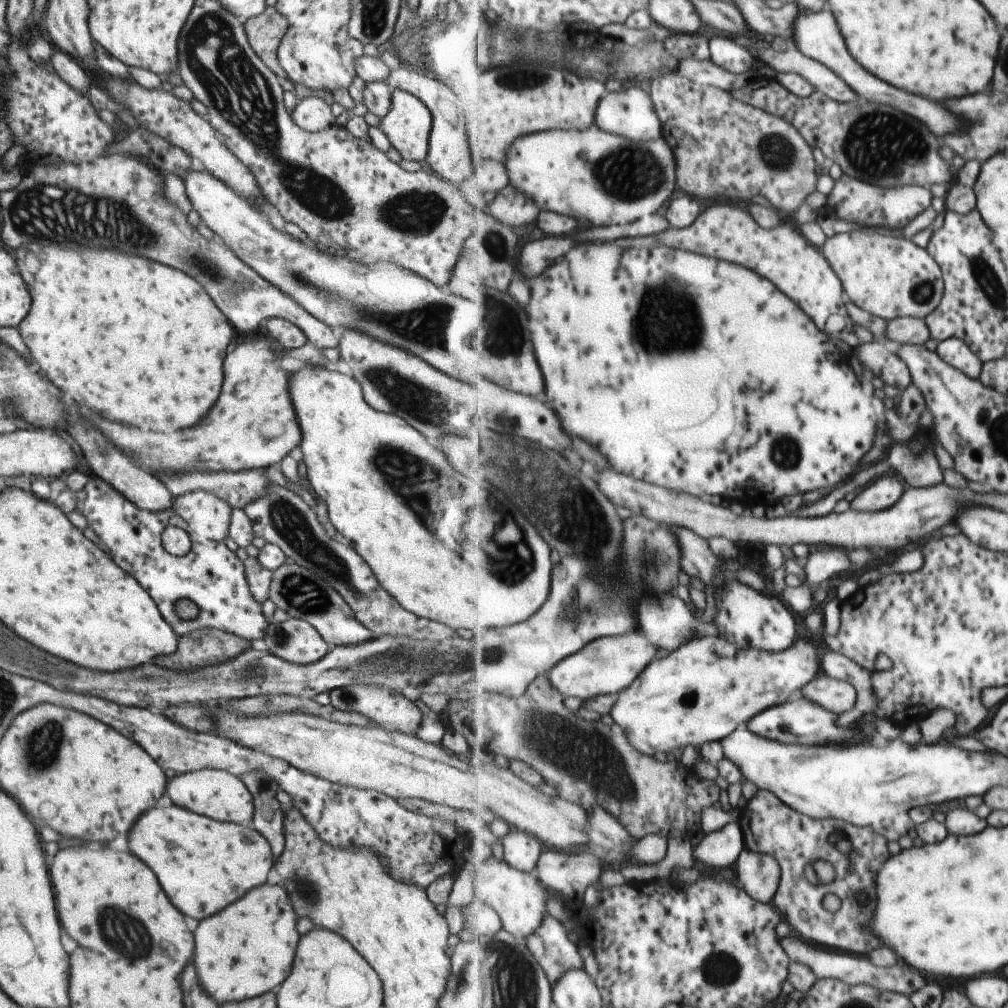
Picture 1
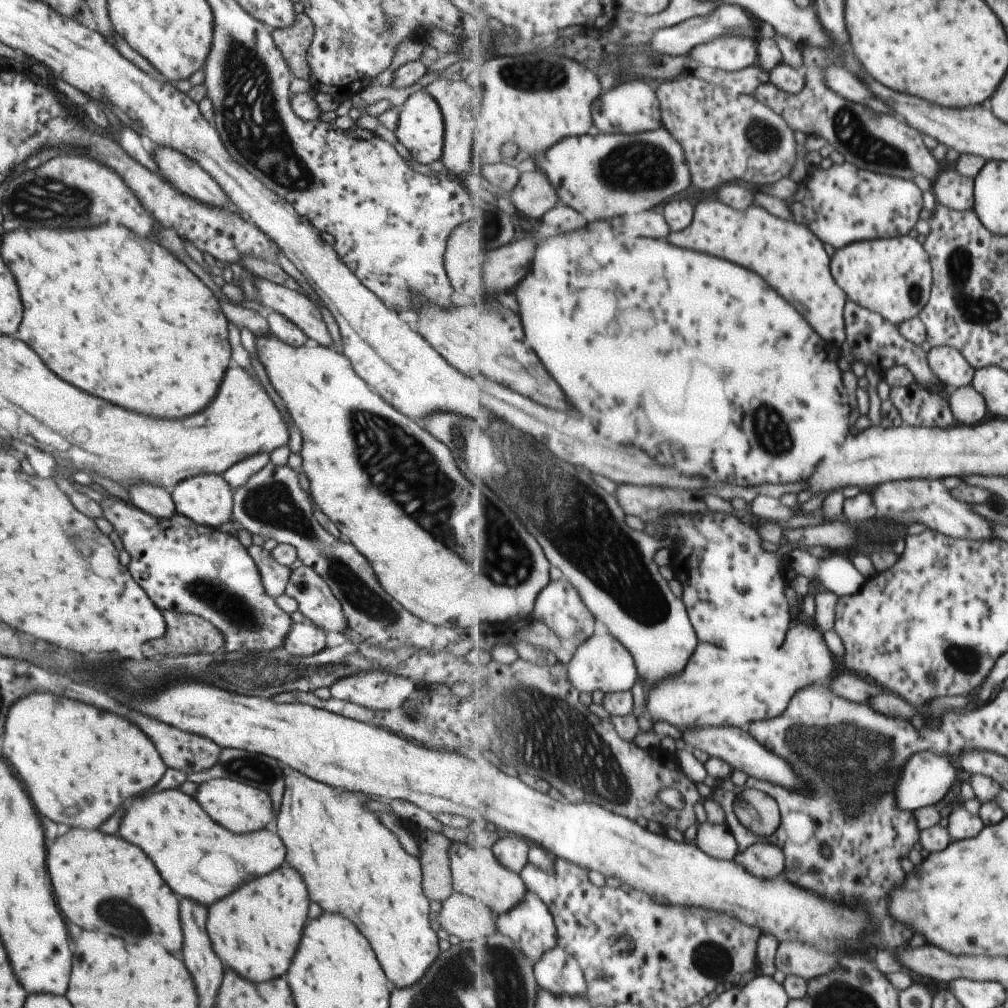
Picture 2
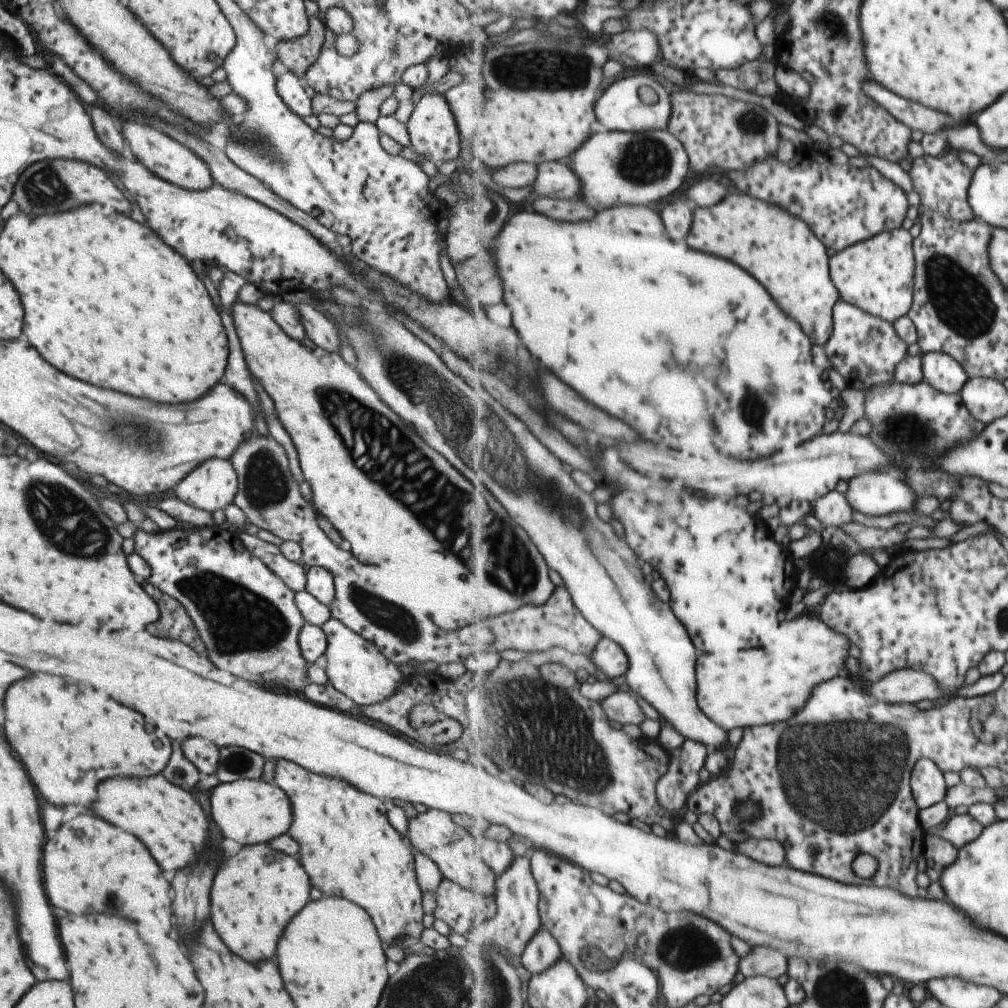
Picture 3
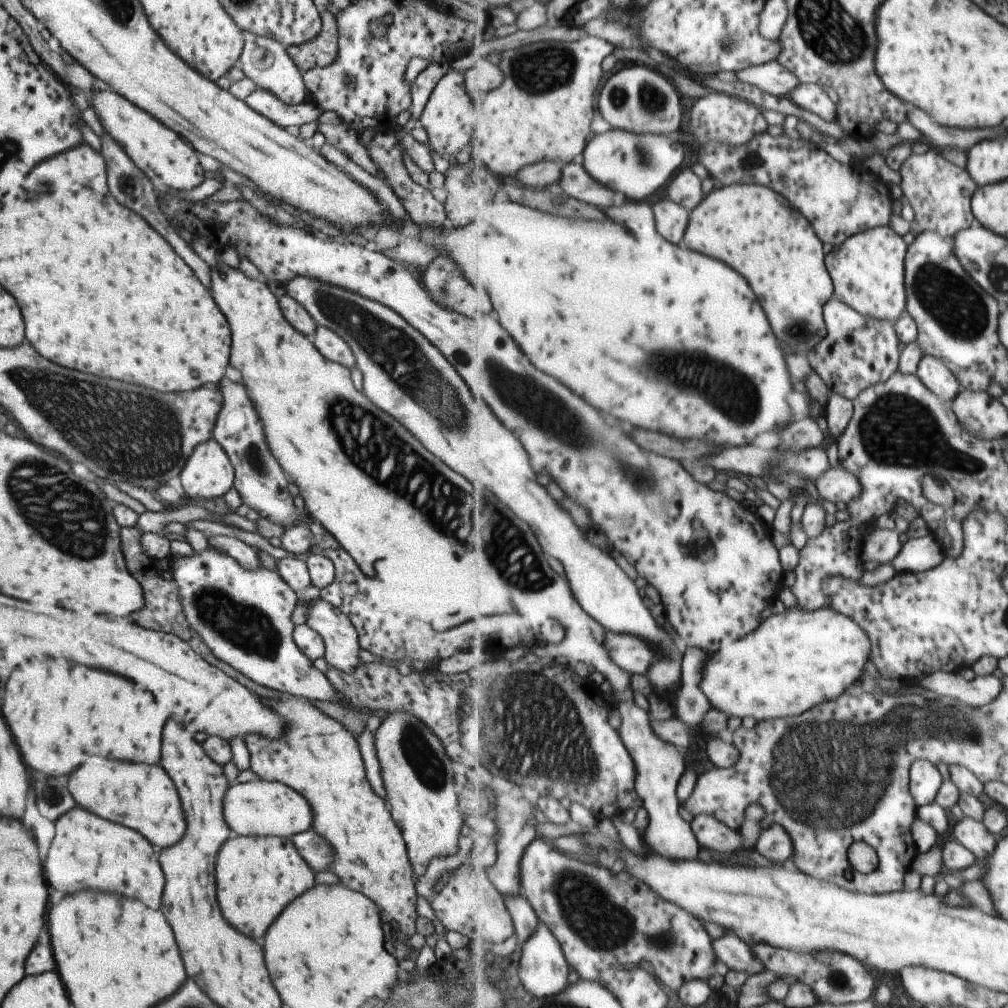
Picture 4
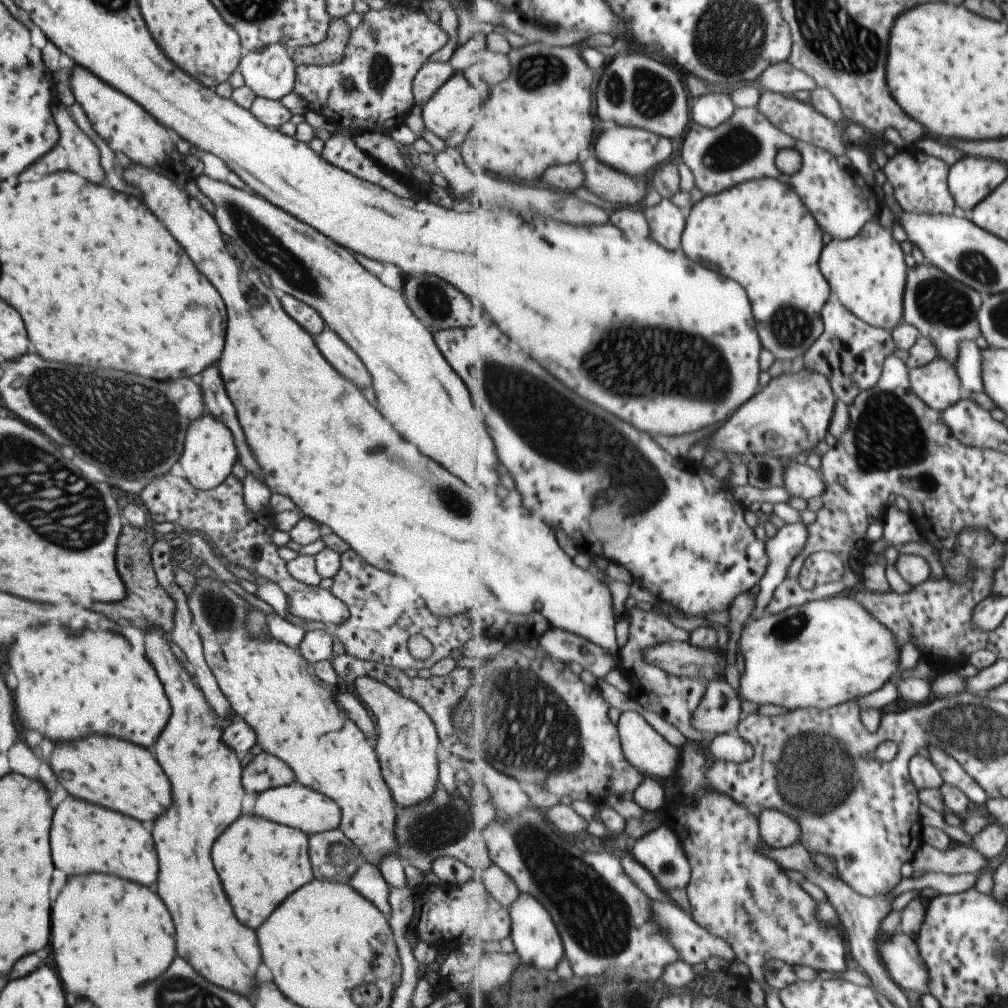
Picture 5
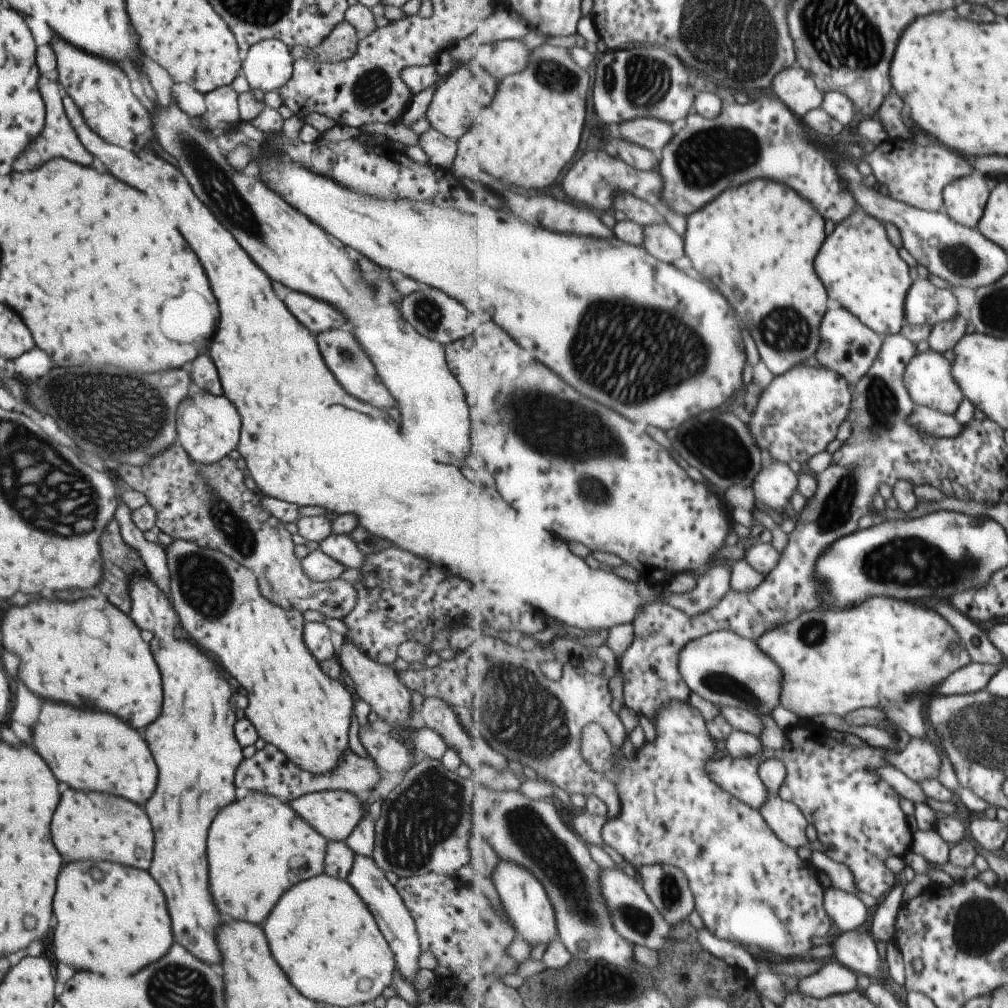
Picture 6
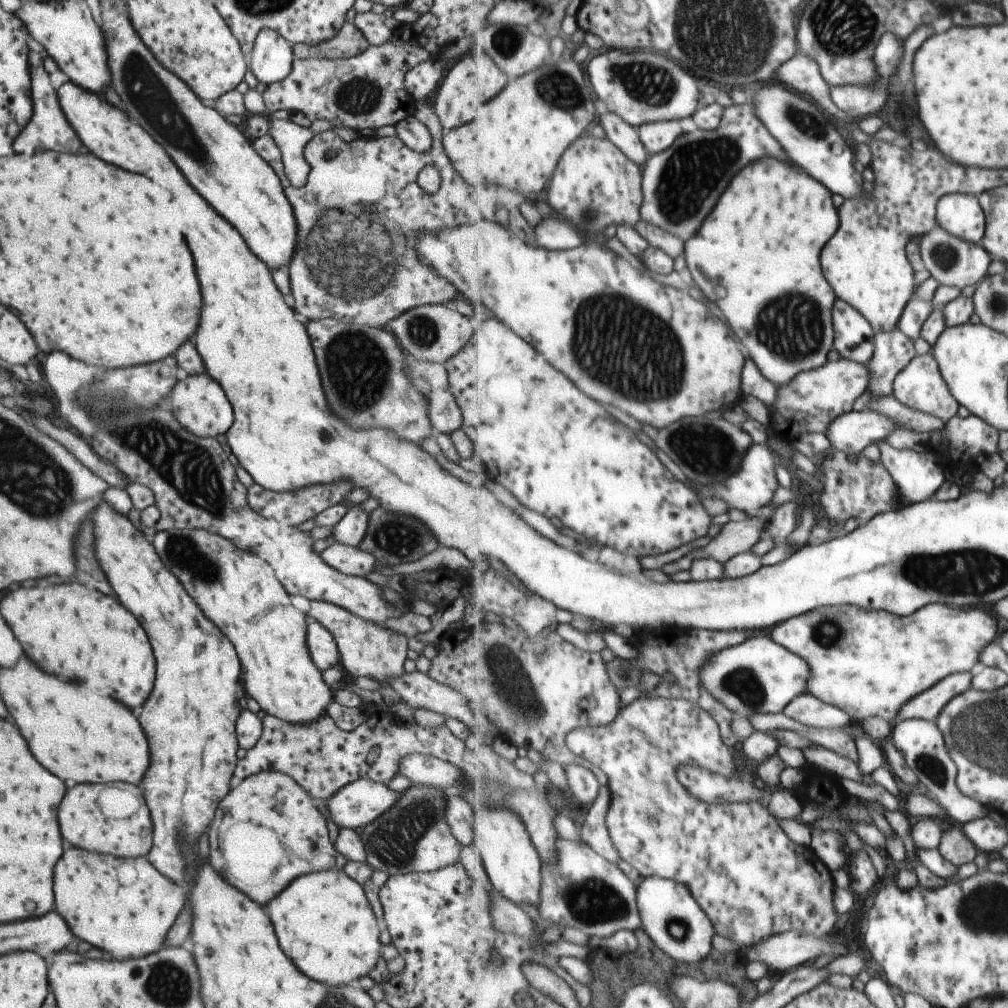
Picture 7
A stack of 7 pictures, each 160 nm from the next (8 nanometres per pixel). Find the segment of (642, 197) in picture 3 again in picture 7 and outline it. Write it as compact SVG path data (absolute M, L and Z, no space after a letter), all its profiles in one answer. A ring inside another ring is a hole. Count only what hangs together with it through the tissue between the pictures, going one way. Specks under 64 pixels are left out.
M677 121L647 122L638 127L638 132L651 154L658 154L673 147L684 134L681 122Z

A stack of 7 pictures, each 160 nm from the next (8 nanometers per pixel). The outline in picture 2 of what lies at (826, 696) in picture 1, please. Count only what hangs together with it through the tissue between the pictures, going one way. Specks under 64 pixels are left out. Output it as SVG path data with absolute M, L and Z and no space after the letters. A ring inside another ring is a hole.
M855 673L845 674L833 679L829 685L839 696L853 702L867 702L869 698L883 692L875 681L867 682L868 679L863 678Z

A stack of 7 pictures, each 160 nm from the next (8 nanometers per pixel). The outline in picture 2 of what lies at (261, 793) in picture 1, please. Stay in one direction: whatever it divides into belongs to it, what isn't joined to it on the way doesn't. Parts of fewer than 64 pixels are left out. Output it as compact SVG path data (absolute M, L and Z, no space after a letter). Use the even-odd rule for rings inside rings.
M219 750L219 760L213 768L189 773L186 780L200 784L209 779L229 779L251 784L269 794L274 808L274 816L280 807L283 794L281 768L275 760L243 750Z

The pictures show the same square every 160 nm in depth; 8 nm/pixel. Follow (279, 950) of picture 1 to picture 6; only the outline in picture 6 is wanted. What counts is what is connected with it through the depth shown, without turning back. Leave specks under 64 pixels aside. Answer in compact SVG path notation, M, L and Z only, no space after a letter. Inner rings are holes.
M249 791L241 800L221 808L213 818L207 832L207 880L221 916L261 924L289 886L323 873L328 839L313 830L286 802L266 792Z

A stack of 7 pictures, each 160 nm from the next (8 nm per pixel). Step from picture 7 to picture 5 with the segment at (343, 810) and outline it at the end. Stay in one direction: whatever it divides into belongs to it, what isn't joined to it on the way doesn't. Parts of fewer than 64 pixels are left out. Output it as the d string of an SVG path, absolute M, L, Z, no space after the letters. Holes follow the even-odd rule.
M289 784L289 786L283 786L283 788L275 787L260 792L255 797L251 814L296 828L306 835L337 829L340 823L340 808L337 808L337 804L333 804L333 800L329 800L327 796L323 796L323 794L319 794L311 788L303 788L299 784Z

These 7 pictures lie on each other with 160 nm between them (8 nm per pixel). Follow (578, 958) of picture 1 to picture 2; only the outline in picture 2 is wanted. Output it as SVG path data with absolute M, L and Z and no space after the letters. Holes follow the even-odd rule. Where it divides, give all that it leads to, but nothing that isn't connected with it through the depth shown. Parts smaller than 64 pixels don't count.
M528 891L512 911L499 916L498 924L499 934L518 944L533 962L557 945L552 912L536 892Z

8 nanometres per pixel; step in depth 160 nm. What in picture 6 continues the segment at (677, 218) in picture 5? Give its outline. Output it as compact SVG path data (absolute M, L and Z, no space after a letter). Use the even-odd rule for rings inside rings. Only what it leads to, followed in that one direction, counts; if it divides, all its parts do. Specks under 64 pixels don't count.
M667 223L647 225L644 228L645 240L643 246L664 263L672 264L686 255L685 241Z

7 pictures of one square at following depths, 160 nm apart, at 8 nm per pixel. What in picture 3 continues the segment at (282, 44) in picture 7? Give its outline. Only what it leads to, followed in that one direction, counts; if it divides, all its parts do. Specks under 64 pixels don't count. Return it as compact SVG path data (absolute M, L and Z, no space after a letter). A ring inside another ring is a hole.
M279 67L276 72L275 90L285 103L285 106L298 117L310 114L310 98L304 89L301 79L292 74L290 70Z

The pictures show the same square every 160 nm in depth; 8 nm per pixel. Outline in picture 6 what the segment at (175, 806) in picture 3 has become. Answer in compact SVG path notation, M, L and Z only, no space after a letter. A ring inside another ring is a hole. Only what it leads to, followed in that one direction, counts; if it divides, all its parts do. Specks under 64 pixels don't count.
M43 700L31 730L31 744L51 774L73 790L109 792L141 804L155 788L157 768L145 740L129 724L107 712Z

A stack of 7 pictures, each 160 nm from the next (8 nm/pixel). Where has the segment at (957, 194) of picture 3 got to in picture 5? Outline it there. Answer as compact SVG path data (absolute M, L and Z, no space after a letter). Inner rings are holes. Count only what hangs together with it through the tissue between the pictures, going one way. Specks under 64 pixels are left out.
M907 146L886 161L882 172L885 180L890 183L892 196L902 211L916 214L951 214L957 203L948 183L950 167L942 158L923 152L915 146Z

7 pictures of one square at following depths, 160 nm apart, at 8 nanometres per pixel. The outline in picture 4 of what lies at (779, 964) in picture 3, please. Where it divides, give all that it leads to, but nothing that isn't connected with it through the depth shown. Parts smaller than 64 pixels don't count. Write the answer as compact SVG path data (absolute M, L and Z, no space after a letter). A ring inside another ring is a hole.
M727 934L723 938L712 940L713 950L730 970L745 970L749 976L767 969L762 962L751 952L751 948L741 942L737 934Z

